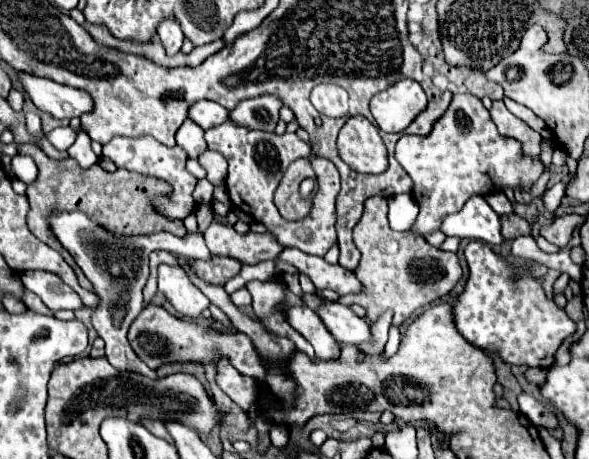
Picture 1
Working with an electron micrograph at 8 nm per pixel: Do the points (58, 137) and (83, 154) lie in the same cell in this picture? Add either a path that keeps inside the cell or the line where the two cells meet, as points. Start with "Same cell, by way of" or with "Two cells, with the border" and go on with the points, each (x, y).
Two cells, with the border (67, 152), (67, 150), (70, 148), (70, 145), (73, 145), (74, 141), (76, 140), (76, 131)

